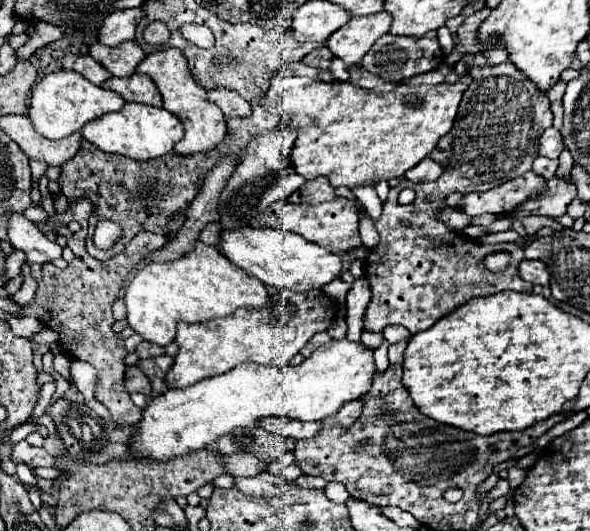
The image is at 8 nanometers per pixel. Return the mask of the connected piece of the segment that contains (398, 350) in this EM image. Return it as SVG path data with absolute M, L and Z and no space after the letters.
M406 340L402 342L396 342L396 344L390 344L390 350L388 350L388 358L390 358L390 364L402 364L402 354L406 350Z

